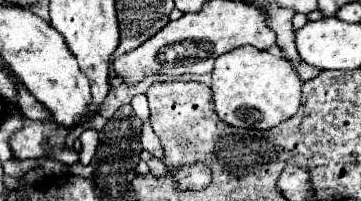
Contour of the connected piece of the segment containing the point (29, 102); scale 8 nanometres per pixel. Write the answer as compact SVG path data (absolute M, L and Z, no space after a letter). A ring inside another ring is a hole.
M21 85L19 87L19 111L27 117L27 119L39 119L39 121L47 121L53 119L51 111L45 109L43 105L39 105L39 101Z

